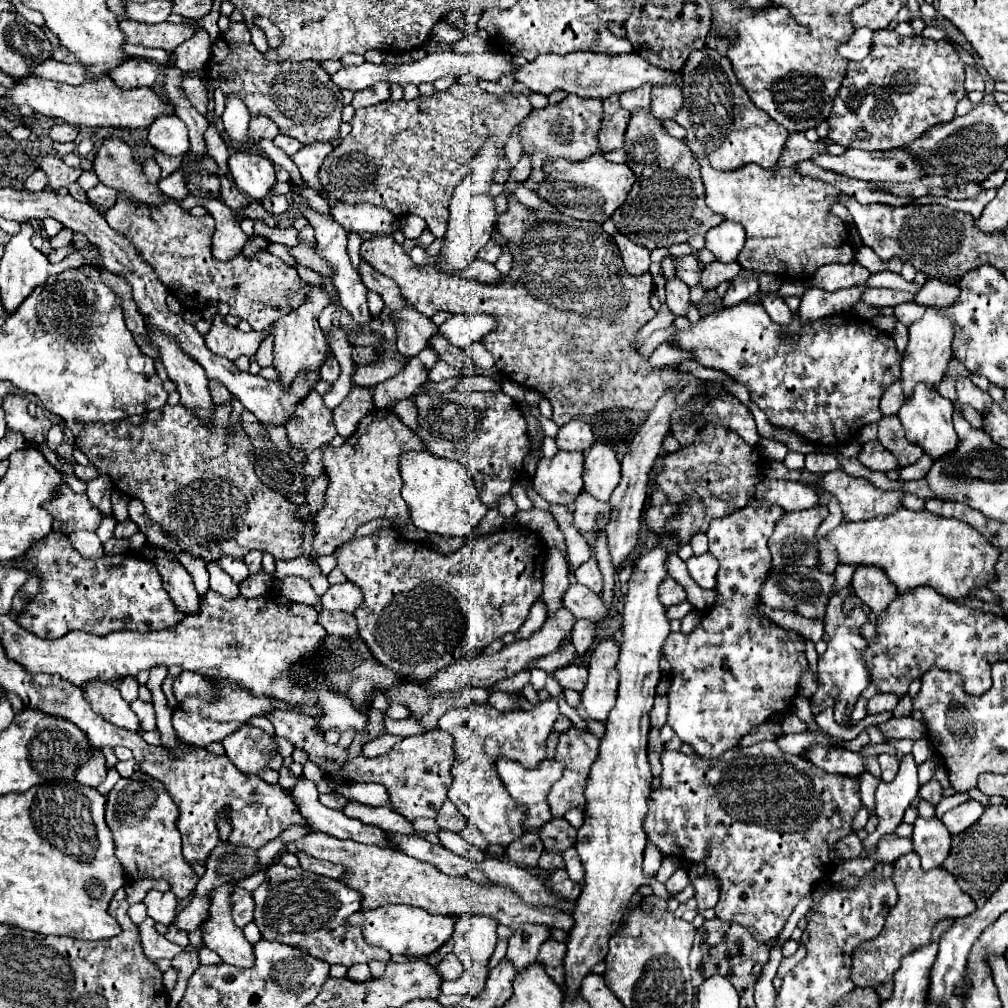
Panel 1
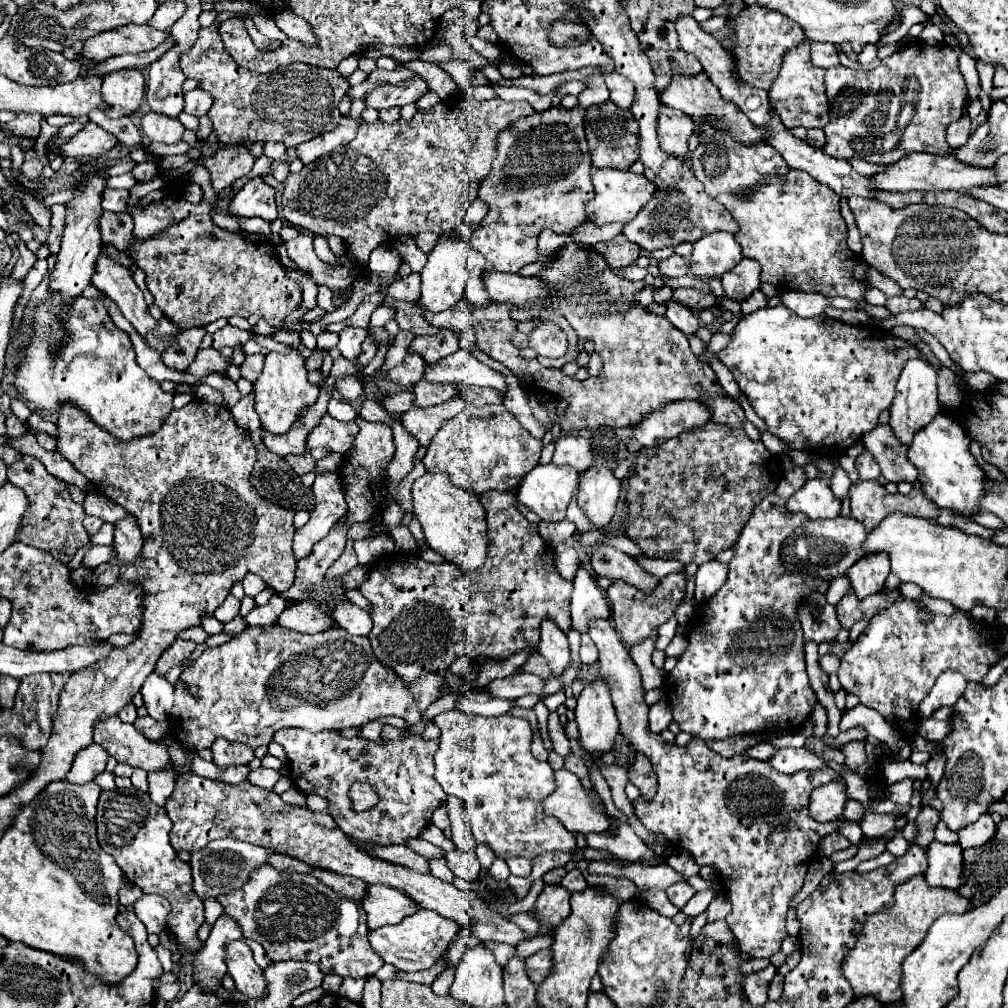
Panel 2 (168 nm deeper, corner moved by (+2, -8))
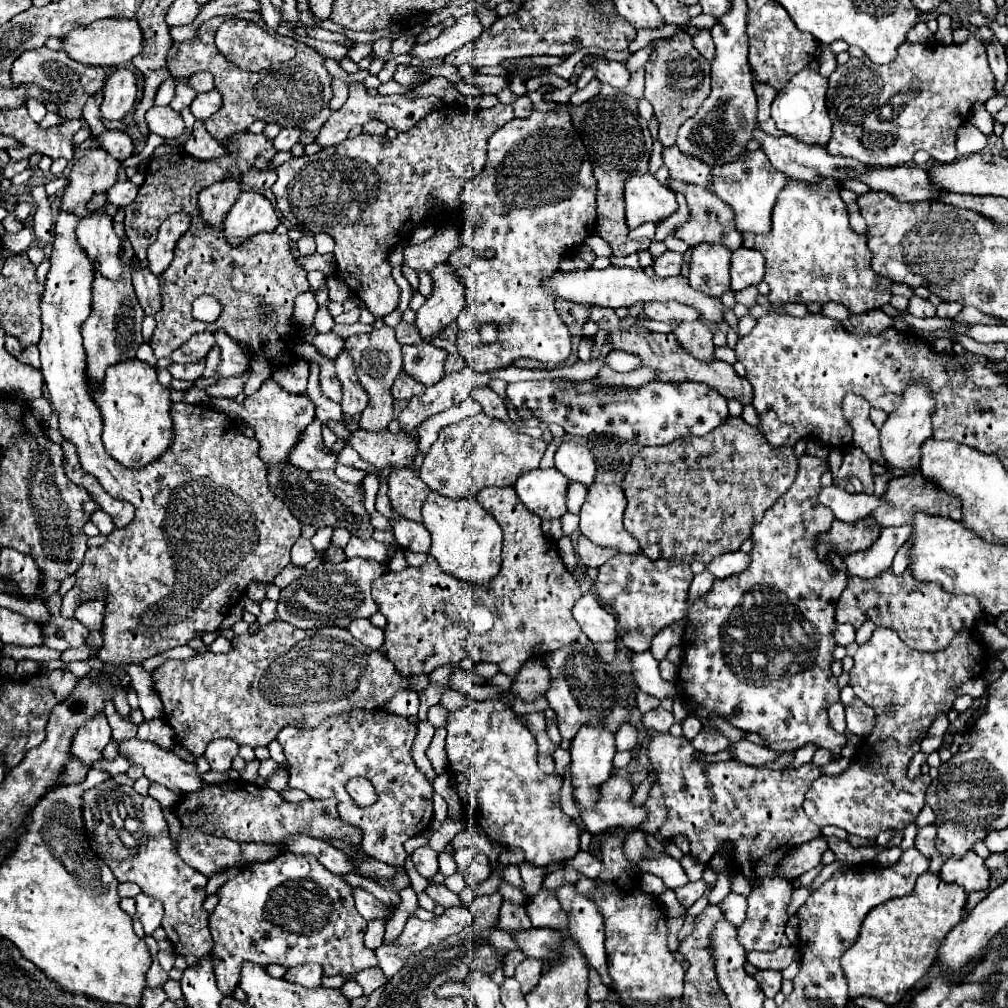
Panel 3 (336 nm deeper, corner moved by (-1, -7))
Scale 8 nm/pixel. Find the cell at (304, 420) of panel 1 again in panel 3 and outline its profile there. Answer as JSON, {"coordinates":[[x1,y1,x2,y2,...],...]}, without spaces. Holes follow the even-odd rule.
{"coordinates":[[357,429,347,443,351,443,361,459,375,469,409,469,419,453,419,441,405,431,391,433,385,429,371,433]]}

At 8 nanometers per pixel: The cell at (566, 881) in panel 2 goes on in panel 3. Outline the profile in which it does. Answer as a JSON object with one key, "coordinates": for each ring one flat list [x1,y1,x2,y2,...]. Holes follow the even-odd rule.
{"coordinates":[[573,885,561,887,555,893,561,907,569,915,567,933,583,951,583,955,587,957,587,963,593,969,597,969,597,973,601,975,601,981,609,989,613,989,613,981,607,973,604,923,601,921,601,913,597,911,595,903,591,903,591,899,587,899,585,895,579,895]]}

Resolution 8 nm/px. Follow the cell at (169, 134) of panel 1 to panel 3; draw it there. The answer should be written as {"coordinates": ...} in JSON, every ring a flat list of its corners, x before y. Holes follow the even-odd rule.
{"coordinates":[[169,105,167,107,151,107,145,113,147,125,151,129,151,133,161,135,163,139,175,139,183,133,185,123,181,119,181,115,177,111,173,111]]}

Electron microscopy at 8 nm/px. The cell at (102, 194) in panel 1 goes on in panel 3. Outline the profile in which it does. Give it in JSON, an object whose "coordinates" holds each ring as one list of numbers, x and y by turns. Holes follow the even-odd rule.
{"coordinates":[[131,181,115,183,115,185,107,191,107,201,109,201,111,205,125,207,125,205,129,205,129,203,133,203,133,201,135,201,137,191,139,191,139,187,135,187]]}

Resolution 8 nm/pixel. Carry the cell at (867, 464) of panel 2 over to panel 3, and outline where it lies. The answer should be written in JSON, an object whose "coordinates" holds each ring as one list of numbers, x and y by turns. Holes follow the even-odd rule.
{"coordinates":[[851,449,843,455,843,465,839,469,839,477,857,477,865,493,873,493,873,479,871,479,871,461,861,449]]}

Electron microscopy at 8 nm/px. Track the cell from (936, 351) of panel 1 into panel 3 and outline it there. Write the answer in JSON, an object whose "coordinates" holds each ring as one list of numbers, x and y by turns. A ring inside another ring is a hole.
{"coordinates":[[911,383,905,389,901,405,889,415,885,425,879,429,881,439,881,455,891,469,911,469,921,461,921,445,931,437,931,413,933,413,933,397,927,387,921,383]]}

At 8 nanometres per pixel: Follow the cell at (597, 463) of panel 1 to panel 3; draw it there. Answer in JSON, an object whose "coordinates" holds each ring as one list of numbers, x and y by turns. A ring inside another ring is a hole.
{"coordinates":[[611,483,611,485,591,485,589,493,587,493,587,499,585,499,585,503,581,507,581,513,579,513,581,533,599,547,613,547,613,549,617,549,621,553,641,551,637,539,633,539,623,527,625,505,627,505,625,493,623,493,623,489,619,485,615,485,615,483]]}

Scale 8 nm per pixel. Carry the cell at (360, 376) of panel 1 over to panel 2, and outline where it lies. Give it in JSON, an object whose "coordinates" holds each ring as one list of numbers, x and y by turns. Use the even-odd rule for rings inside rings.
{"coordinates":[[344,376,344,378,340,378,336,382,336,390,340,392,340,396,344,400,350,402,350,400,356,400,356,398,360,398,364,394,364,384,362,384,362,380,358,376]]}

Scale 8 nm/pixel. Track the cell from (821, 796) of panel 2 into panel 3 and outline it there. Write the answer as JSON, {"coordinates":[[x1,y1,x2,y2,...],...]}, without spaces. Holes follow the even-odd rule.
{"coordinates":[[877,627,873,637,859,645,855,657,855,665,849,671,851,679,849,685,853,687,855,695,875,711,877,723,873,731,863,739,863,749,861,749,861,759,865,759,863,767,847,767,839,775,821,775,817,781,813,781,811,789,805,795,803,809,807,817,823,827,823,825,837,825,845,829,849,835,857,837,869,837,875,839,881,831,893,829,893,831,903,831,909,823,915,821,919,815,921,807,925,805,925,791,931,783,931,777,917,777,909,779,907,777,907,767,911,757,921,749,921,741,931,727,931,723,937,719,939,713,949,713,953,709,955,701,955,687,963,685,969,679,975,679,983,673,983,667,987,663,987,649,971,631,961,631,961,635,953,637,953,643,939,653,923,653,909,649,895,631]]}

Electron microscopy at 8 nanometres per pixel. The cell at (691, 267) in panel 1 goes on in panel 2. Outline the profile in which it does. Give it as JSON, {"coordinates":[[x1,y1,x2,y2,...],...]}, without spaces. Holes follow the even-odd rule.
{"coordinates":[[672,254,670,258,662,260,662,262,658,264,658,268,660,268,660,272,664,272,666,276,672,276,672,278,686,276,686,272,688,272,686,260,684,260,682,256,678,256,678,254]]}

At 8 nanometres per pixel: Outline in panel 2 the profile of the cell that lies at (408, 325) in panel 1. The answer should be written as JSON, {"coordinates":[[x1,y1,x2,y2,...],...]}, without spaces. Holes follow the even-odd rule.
{"coordinates":[[412,352,410,356,406,356,406,358,402,360,400,366,392,368,392,370,388,372,388,376,390,376,396,384,408,386,408,384,420,382,424,368,426,368,426,362,422,360,422,356,420,356,418,352]]}

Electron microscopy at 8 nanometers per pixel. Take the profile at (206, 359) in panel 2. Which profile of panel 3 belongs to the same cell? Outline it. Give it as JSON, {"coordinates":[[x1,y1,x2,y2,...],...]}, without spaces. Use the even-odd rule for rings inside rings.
{"coordinates":[[205,361,199,363,189,363,189,365,181,365,181,363,171,363,169,365,169,373,173,375,173,379,181,379,181,381,197,381,203,375,205,369]]}

